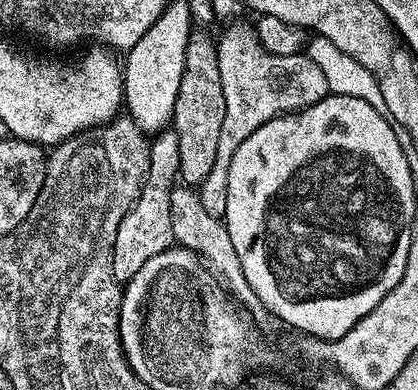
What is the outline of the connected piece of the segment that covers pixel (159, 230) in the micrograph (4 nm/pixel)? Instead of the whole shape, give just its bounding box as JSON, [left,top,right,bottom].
[113,129,179,285]

